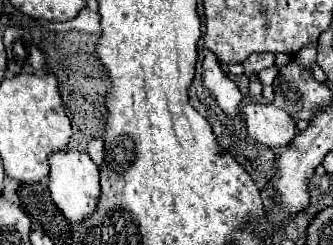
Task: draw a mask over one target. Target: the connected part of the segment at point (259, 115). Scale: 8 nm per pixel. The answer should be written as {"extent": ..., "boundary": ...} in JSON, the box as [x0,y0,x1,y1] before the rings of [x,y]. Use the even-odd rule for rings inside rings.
{"extent":[240,103,298,149],"boundary":[[[248,103],[242,107],[240,115],[248,135],[274,149],[288,147],[298,133],[294,119],[272,103]]]}

